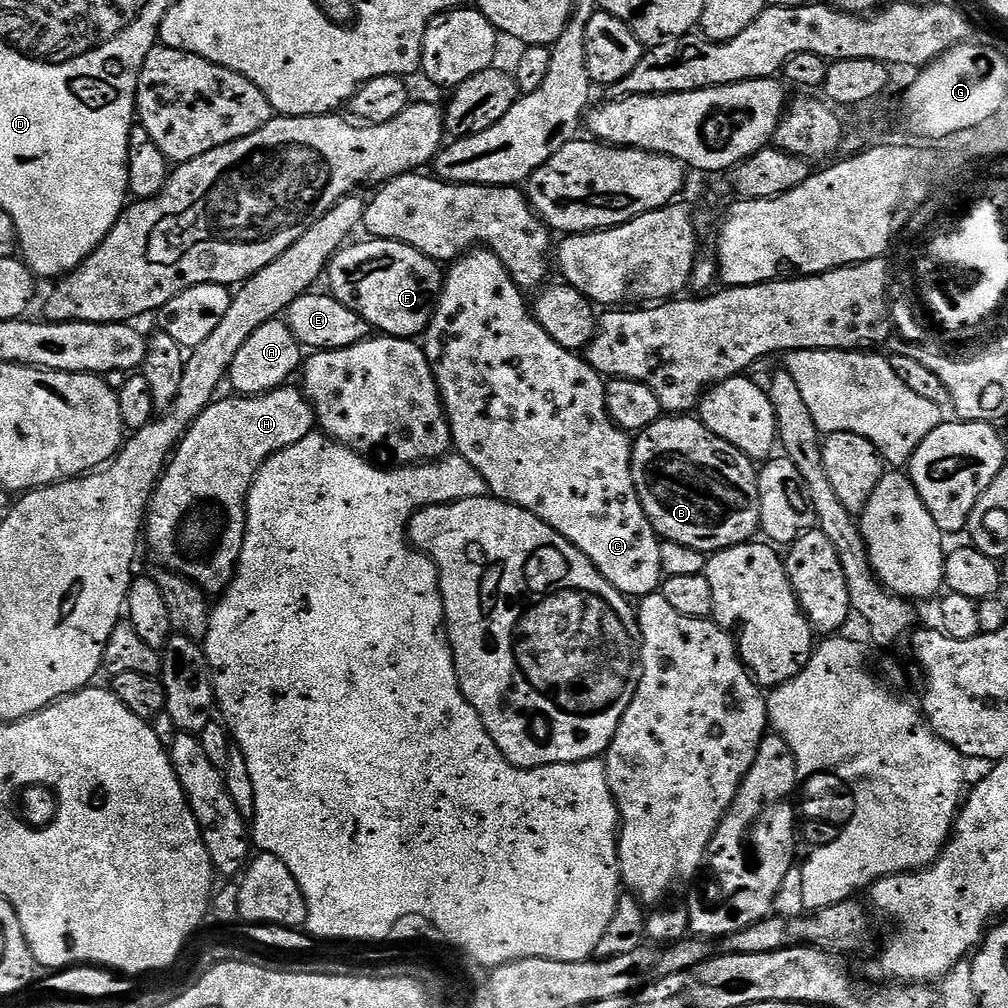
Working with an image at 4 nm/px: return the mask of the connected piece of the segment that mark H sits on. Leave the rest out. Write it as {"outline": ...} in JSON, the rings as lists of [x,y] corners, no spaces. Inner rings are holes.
{"outline":[[[281,386],[275,388],[272,392],[261,392],[258,396],[240,396],[232,398],[236,400],[221,400],[208,405],[203,413],[196,419],[191,428],[183,433],[182,439],[175,449],[174,455],[171,457],[170,463],[165,467],[151,497],[146,513],[146,544],[148,540],[148,548],[152,551],[152,556],[161,564],[161,569],[167,570],[169,573],[176,573],[193,584],[199,585],[201,589],[208,588],[223,589],[225,585],[231,581],[236,567],[236,561],[240,558],[241,541],[238,539],[244,534],[244,517],[246,515],[246,501],[248,498],[248,488],[252,484],[252,477],[259,470],[260,465],[264,463],[268,457],[280,452],[284,448],[294,446],[302,438],[306,438],[314,428],[314,413],[312,405],[309,404],[307,396],[299,387]]]}

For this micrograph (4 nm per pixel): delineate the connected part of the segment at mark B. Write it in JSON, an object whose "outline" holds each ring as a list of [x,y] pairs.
{"outline":[[[668,414],[663,418],[655,420],[652,425],[644,429],[635,437],[632,446],[632,477],[634,478],[634,486],[638,498],[642,502],[644,512],[648,515],[648,520],[652,527],[656,529],[657,536],[670,542],[678,542],[682,546],[690,546],[694,550],[705,554],[720,552],[723,548],[733,548],[739,544],[747,544],[753,539],[752,535],[757,535],[760,527],[760,495],[758,494],[758,468],[753,460],[747,456],[742,450],[738,450],[730,442],[726,442],[722,438],[718,438],[714,434],[710,434],[710,430],[706,430],[703,422],[692,414]]]}

